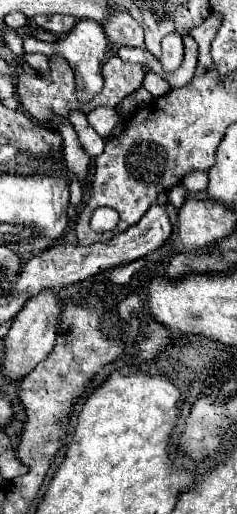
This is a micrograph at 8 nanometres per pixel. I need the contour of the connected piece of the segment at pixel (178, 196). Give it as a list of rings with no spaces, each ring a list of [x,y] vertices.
[[[176,185],[176,187],[172,187],[170,191],[168,191],[168,201],[174,205],[174,207],[182,207],[182,203],[184,203],[184,197],[186,197],[186,189],[182,187],[182,185]]]

